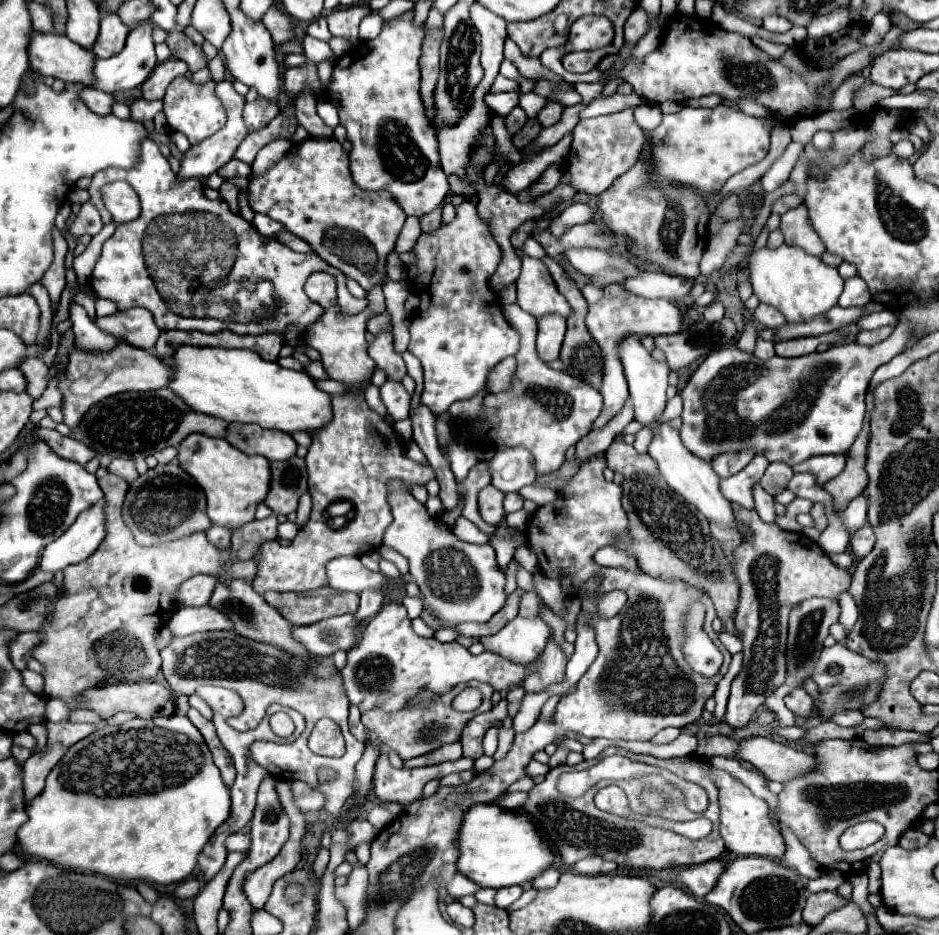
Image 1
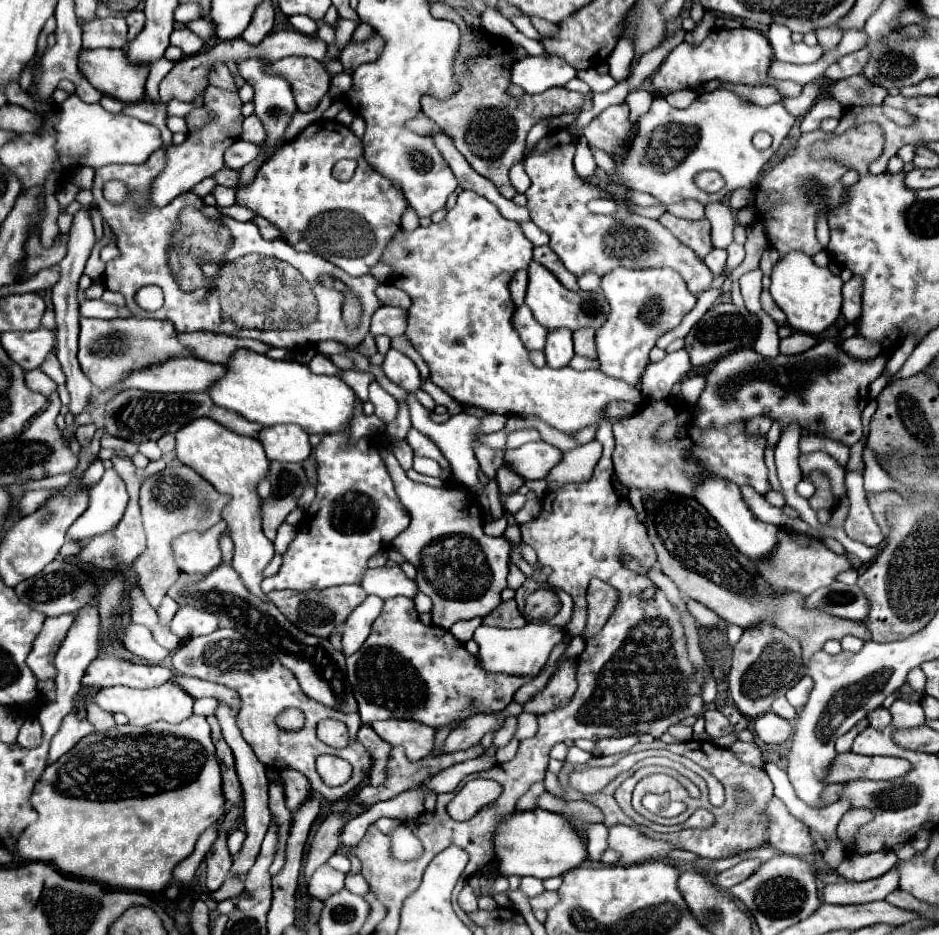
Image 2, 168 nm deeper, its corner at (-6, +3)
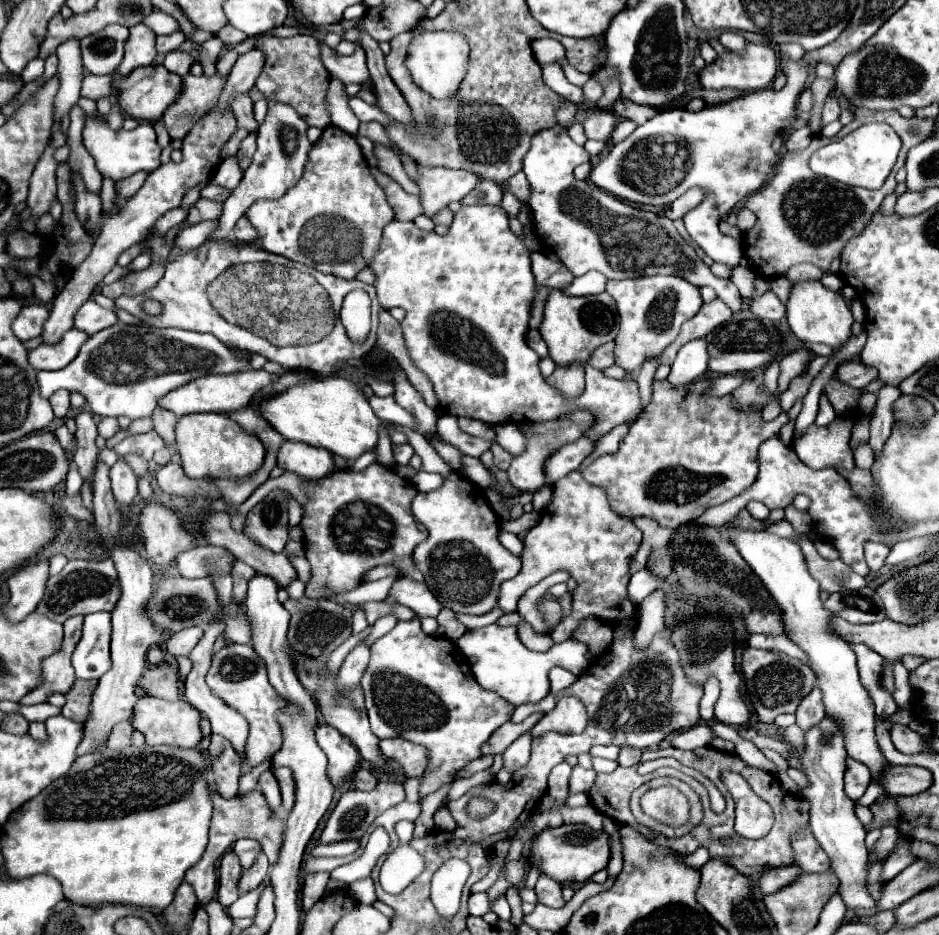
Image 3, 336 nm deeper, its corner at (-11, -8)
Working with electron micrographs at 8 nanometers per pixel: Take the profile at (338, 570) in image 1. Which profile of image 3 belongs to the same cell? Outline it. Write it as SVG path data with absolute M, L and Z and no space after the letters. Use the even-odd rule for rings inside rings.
M398 578L390 590L390 596L402 604L412 608L418 616L438 616L442 604L438 598L428 590L424 582L416 582L412 578Z

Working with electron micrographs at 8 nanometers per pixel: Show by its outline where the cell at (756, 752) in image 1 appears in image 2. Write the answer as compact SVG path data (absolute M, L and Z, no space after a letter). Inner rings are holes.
M839 753L825 777L825 783L845 783L851 779L895 779L911 769L909 761L895 757L865 757L855 753Z

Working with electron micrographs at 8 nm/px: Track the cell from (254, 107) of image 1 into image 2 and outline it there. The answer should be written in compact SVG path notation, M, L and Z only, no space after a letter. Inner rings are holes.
M251 115L243 121L243 133L241 133L241 139L245 141L251 141L251 143L259 143L265 141L265 129L263 129L263 123L259 121L257 115Z

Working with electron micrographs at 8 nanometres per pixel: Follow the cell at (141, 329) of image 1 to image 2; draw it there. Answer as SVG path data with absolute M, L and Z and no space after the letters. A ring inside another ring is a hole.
M85 299L81 303L81 315L83 317L95 317L95 319L119 319L119 317L131 317L129 307L117 307L117 305L107 305L101 299L91 301Z

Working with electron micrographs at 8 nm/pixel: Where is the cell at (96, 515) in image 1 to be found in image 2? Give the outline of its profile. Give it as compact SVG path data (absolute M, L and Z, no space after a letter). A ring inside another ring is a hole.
M107 469L97 485L89 491L87 511L69 527L67 541L85 543L117 527L129 501L127 489L113 469Z

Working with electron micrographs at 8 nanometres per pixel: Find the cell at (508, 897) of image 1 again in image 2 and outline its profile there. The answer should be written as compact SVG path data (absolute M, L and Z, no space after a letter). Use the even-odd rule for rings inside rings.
M523 877L519 889L521 889L527 897L535 897L535 895L539 895L539 893L543 891L543 883L541 883L541 879L535 879L535 877Z

